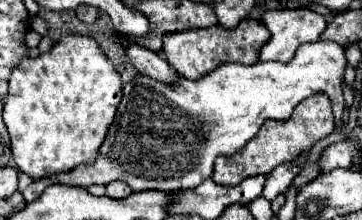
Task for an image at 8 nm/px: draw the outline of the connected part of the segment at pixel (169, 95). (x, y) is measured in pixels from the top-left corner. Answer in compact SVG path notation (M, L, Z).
M318 40L312 44L302 44L296 50L296 56L292 62L256 62L252 66L244 64L224 64L218 66L214 72L202 76L200 80L186 80L180 78L178 84L166 86L162 82L154 82L148 76L136 76L132 82L124 86L124 96L118 106L114 124L108 130L108 136L104 140L104 146L100 146L98 158L94 164L76 166L72 172L48 176L42 180L34 180L24 192L24 202L36 200L44 188L52 184L68 184L78 188L88 188L92 184L110 184L112 180L122 180L130 184L134 192L146 192L146 190L162 190L172 192L182 188L182 178L210 178L216 156L222 154L234 154L238 152L256 132L262 128L266 120L288 120L292 116L292 110L302 102L304 98L324 92L328 94L332 102L335 130L341 130L344 126L342 112L344 112L344 96L342 96L342 82L346 72L346 56L344 46L328 40Z

